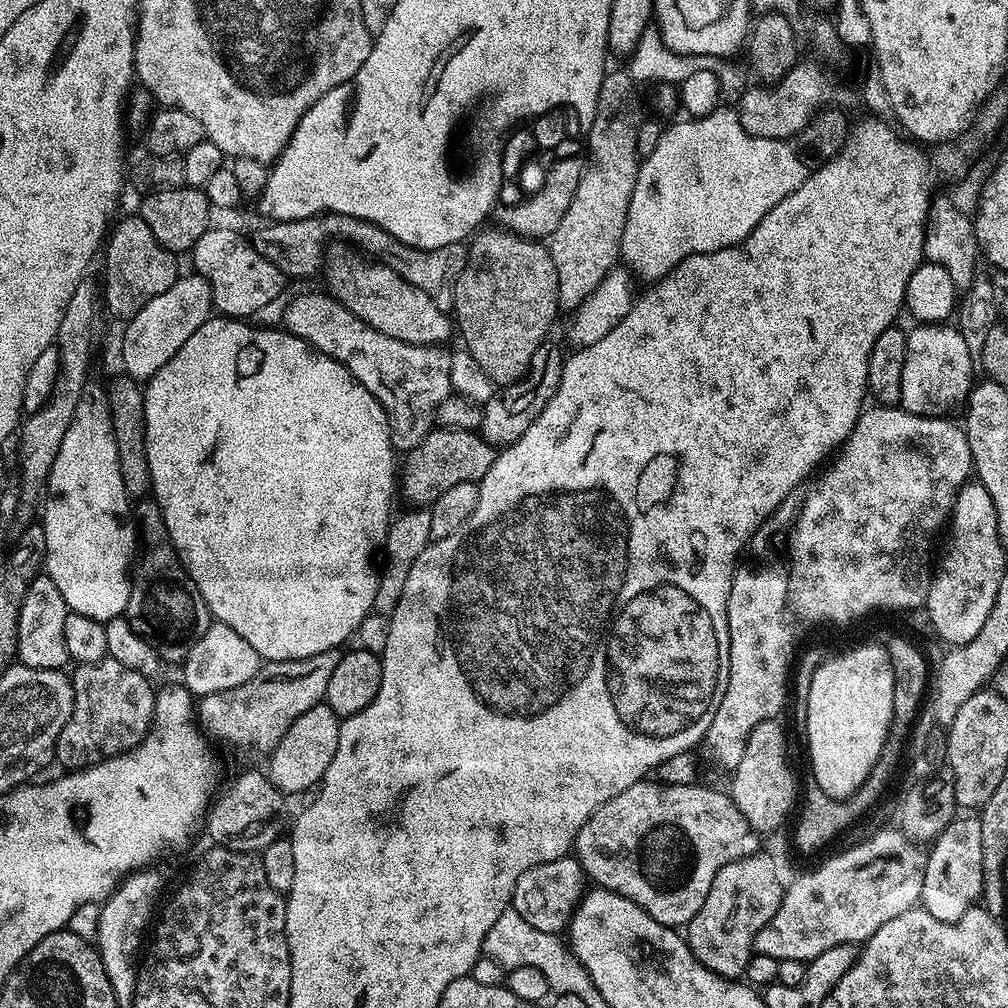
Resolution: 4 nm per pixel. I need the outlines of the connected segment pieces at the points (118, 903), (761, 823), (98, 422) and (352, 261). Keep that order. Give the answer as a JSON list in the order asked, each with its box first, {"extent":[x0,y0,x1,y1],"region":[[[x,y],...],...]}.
[{"extent":[94,866,164,1006],"region":[[[149,866],[141,868],[139,872],[129,872],[110,893],[108,899],[100,904],[100,917],[94,944],[100,953],[106,978],[110,978],[110,990],[114,992],[114,998],[121,1006],[131,1005],[132,999],[136,997],[137,969],[134,964],[132,968],[132,955],[136,951],[137,953],[141,951],[140,935],[144,931],[145,933],[149,931],[158,908],[156,899],[160,896],[160,883],[163,882],[164,876],[160,872],[155,872],[156,870],[155,867]]]},{"extent":[730,719,798,834],"region":[[[779,719],[758,722],[758,726],[750,730],[746,750],[742,750],[742,762],[730,772],[730,795],[734,806],[742,810],[742,818],[750,822],[757,834],[778,831],[787,822],[788,815],[790,820],[798,804],[798,780],[796,784],[796,776],[788,765],[788,744],[784,741],[784,728],[780,723]]]},{"extent":[42,386,138,622],"region":[[[85,386],[78,398],[78,406],[74,406],[74,418],[70,418],[70,426],[66,426],[66,434],[62,437],[62,446],[58,446],[58,454],[54,458],[52,469],[46,481],[46,489],[48,488],[49,496],[48,501],[44,504],[44,517],[42,517],[44,533],[46,534],[46,558],[44,559],[43,571],[52,579],[54,586],[58,586],[58,594],[62,594],[69,612],[86,614],[86,618],[94,618],[101,622],[107,622],[123,617],[128,610],[128,599],[132,589],[130,569],[134,564],[132,551],[135,548],[137,551],[138,548],[138,528],[134,523],[133,513],[130,511],[130,497],[126,486],[122,482],[122,470],[118,470],[118,446],[114,442],[114,422],[110,414],[108,394],[103,387],[92,387]]]},{"extent":[326,246,454,345],"region":[[[344,246],[333,247],[326,260],[329,280],[326,288],[338,303],[346,306],[350,314],[362,318],[366,326],[374,326],[374,330],[390,338],[411,344],[447,345],[452,332],[454,336],[454,324],[445,309],[434,306],[434,298],[430,298],[430,294],[422,294],[418,286],[403,280],[379,259],[355,256],[347,250],[352,251]]]}]

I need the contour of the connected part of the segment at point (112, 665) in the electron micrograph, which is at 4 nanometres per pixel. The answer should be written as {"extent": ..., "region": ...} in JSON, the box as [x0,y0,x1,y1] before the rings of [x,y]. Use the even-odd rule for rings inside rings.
{"extent":[55,658,157,770],"region":[[[111,658],[89,664],[77,664],[71,670],[72,713],[66,726],[62,726],[62,734],[58,734],[55,763],[60,763],[64,767],[61,769],[64,770],[89,768],[140,745],[147,736],[152,726],[152,716],[156,713],[157,689],[152,688],[153,681],[138,674],[138,670],[130,670],[130,666],[122,666],[122,662]]]}

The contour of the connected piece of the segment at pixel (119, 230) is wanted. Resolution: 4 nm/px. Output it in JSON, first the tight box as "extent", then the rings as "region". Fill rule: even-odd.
{"extent":[102,214,178,318],"region":[[[139,214],[122,216],[111,225],[106,237],[106,247],[102,252],[102,260],[104,256],[102,304],[114,315],[130,318],[138,314],[138,310],[142,310],[142,306],[146,306],[150,298],[158,298],[158,294],[163,294],[165,290],[170,290],[170,286],[174,286],[178,278],[177,257],[161,246],[158,238],[154,238],[154,230],[146,226],[146,222]]]}

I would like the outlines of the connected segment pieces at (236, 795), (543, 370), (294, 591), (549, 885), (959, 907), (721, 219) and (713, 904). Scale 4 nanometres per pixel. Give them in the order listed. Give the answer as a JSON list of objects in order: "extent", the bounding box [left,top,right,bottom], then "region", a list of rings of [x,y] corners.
[{"extent":[206,771,290,854],"region":[[[263,771],[244,772],[241,776],[234,777],[229,782],[228,789],[222,792],[209,803],[206,813],[208,836],[215,847],[259,854],[266,846],[270,846],[270,842],[285,835],[290,820],[289,801],[283,792],[273,786]]]},{"extent":[478,342,566,446],"region":[[[545,342],[542,346],[538,346],[538,350],[534,350],[534,358],[530,358],[528,372],[521,380],[503,385],[496,395],[490,398],[490,402],[483,404],[482,422],[478,431],[489,444],[507,446],[518,442],[518,438],[522,438],[522,434],[530,430],[534,418],[542,414],[546,402],[554,398],[558,390],[558,382],[562,378],[566,356],[565,353],[560,353],[558,345],[552,343]]]},{"extent":[144,318,398,662],"region":[[[209,318],[205,324],[198,326],[198,330],[194,330],[194,334],[190,334],[190,338],[186,338],[182,350],[178,350],[178,354],[174,354],[174,358],[170,358],[170,362],[166,362],[166,366],[162,366],[162,370],[158,370],[147,380],[144,388],[144,413],[146,414],[146,430],[144,431],[146,434],[146,458],[150,462],[150,478],[152,479],[151,495],[154,497],[156,505],[162,510],[162,518],[166,522],[166,530],[170,534],[170,542],[174,546],[176,556],[183,562],[184,571],[198,586],[198,590],[206,602],[209,617],[215,623],[217,620],[220,623],[217,625],[223,626],[227,631],[246,638],[246,642],[250,642],[250,646],[254,646],[254,650],[258,650],[260,659],[264,662],[310,658],[314,654],[339,649],[341,647],[339,644],[344,644],[347,640],[351,641],[355,637],[362,618],[373,615],[374,612],[375,594],[381,575],[378,571],[378,562],[376,566],[375,556],[376,551],[379,553],[385,547],[390,517],[393,515],[392,495],[395,492],[397,495],[398,492],[398,456],[392,446],[392,427],[388,425],[388,416],[382,405],[374,398],[374,394],[370,394],[370,390],[366,390],[366,386],[362,386],[362,382],[358,382],[358,378],[354,378],[354,374],[350,374],[346,365],[322,354],[302,338],[289,334],[287,330],[281,330],[276,326],[257,326],[255,323],[245,322],[240,318]]]},{"extent":[510,854,586,933],"region":[[[569,854],[558,858],[554,862],[542,862],[542,866],[534,866],[518,878],[518,886],[514,886],[514,894],[510,907],[534,930],[546,930],[547,932],[563,933],[568,927],[568,921],[572,918],[572,911],[580,903],[580,897],[586,891],[586,877],[579,860],[575,855]]]},{"extent":[920,814,984,922],"region":[[[960,814],[933,840],[926,852],[926,874],[922,878],[920,904],[938,918],[938,922],[958,922],[966,910],[970,910],[984,895],[984,875],[982,874],[982,822],[979,815]]]},{"extent":[620,106,810,282],"region":[[[720,106],[716,111],[706,114],[705,117],[683,119],[678,121],[677,124],[670,125],[669,128],[667,125],[661,131],[658,146],[654,146],[654,154],[643,157],[642,163],[636,169],[634,194],[630,194],[630,210],[626,214],[626,226],[622,230],[620,254],[623,263],[639,279],[641,276],[642,279],[648,280],[644,282],[655,282],[662,279],[666,274],[670,274],[686,258],[696,254],[717,252],[735,244],[743,244],[746,237],[754,230],[754,226],[758,226],[758,222],[762,222],[762,218],[766,218],[766,214],[770,214],[770,210],[774,210],[774,206],[778,206],[778,202],[782,202],[782,198],[794,194],[794,190],[798,190],[798,186],[802,186],[802,182],[810,171],[804,165],[801,153],[795,147],[792,149],[793,145],[789,141],[775,140],[774,138],[754,138],[750,134],[746,134],[746,130],[742,130],[742,122],[739,115],[733,109],[731,112],[725,106]]]},{"extent":[686,850,785,980],"region":[[[761,850],[755,852],[753,856],[738,858],[724,866],[722,870],[718,870],[718,874],[714,874],[710,894],[706,894],[706,902],[702,902],[702,910],[698,910],[698,914],[694,914],[694,918],[686,926],[688,949],[692,951],[694,958],[698,958],[698,962],[706,966],[706,970],[724,976],[728,980],[743,977],[746,966],[754,954],[758,930],[762,930],[762,926],[766,926],[766,922],[774,918],[784,897],[785,885],[780,884],[780,872],[776,869],[776,860],[772,856],[767,856],[766,852]]]}]

